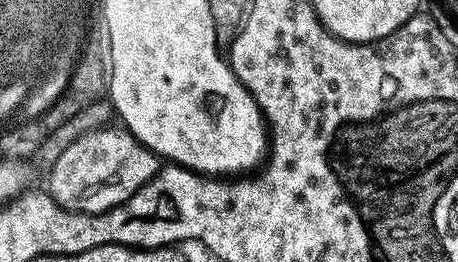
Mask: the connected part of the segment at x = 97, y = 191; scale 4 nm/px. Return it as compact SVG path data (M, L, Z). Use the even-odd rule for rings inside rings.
M103 128L76 140L49 167L51 194L65 210L81 214L103 214L128 200L160 169L160 159L153 150L137 142L125 128Z

